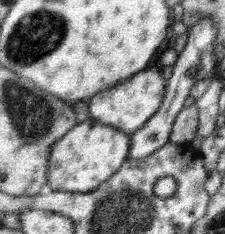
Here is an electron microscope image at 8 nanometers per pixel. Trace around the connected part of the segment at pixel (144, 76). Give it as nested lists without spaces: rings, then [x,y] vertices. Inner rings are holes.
[[[153,67],[147,68],[147,71],[138,71],[124,83],[95,94],[93,98],[89,99],[87,108],[90,118],[133,135],[134,131],[145,126],[154,118],[155,114],[158,114],[159,107],[162,106],[165,97],[165,79],[159,73],[159,69]]]

